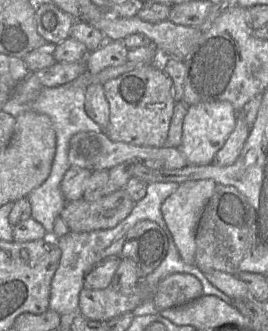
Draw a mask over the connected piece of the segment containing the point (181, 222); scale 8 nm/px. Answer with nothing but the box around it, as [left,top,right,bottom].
[161,179,217,264]

